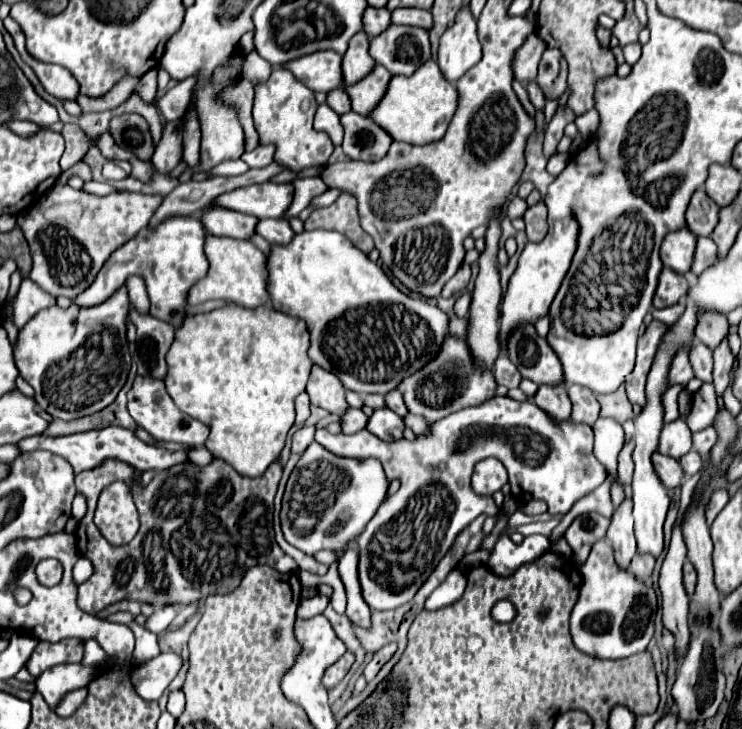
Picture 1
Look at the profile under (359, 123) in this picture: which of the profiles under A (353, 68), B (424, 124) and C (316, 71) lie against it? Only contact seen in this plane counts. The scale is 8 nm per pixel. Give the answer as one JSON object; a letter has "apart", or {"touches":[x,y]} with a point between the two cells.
{"A":"apart","B":{"touches":[380,127]},"C":"apart"}

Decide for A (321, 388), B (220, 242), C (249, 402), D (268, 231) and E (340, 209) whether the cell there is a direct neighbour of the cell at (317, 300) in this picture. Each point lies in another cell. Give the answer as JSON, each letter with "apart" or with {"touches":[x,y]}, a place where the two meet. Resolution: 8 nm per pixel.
{"A":{"touches":[332,373]},"B":{"touches":[266,280]},"C":{"touches":[305,326]},"D":{"touches":[283,244]},"E":{"touches":[344,235]}}

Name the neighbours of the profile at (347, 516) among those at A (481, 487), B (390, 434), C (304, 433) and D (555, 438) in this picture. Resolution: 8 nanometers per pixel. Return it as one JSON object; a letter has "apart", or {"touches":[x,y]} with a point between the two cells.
{"A":"apart","B":"apart","C":{"touches":[307,447]},"D":{"touches":[354,457]}}

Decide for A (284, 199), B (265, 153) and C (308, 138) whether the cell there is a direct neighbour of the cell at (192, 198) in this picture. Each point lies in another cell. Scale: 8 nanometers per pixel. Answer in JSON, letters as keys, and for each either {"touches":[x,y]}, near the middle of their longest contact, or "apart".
{"A":{"touches":[240,187]},"B":{"touches":[261,167]},"C":{"touches":[279,164]}}

